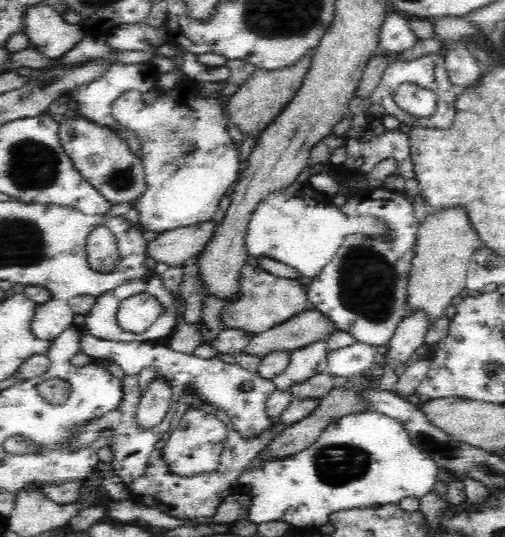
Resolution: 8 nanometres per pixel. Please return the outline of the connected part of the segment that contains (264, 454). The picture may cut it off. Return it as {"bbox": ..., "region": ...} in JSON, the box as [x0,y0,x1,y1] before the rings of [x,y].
{"bbox":[256,374,381,462],"region":[[[361,374],[360,376],[348,378],[348,381],[342,387],[331,389],[322,398],[321,404],[317,406],[317,410],[314,410],[309,416],[302,418],[299,422],[285,428],[283,434],[279,434],[265,450],[261,450],[256,461],[261,462],[269,457],[282,457],[283,455],[303,450],[305,447],[308,447],[311,443],[315,442],[322,433],[322,430],[325,430],[326,426],[334,423],[338,418],[345,416],[345,414],[369,411],[371,403],[369,403],[369,399],[363,395],[367,394],[369,390],[374,390],[374,392],[381,390],[380,377],[365,376],[364,374]]]}

